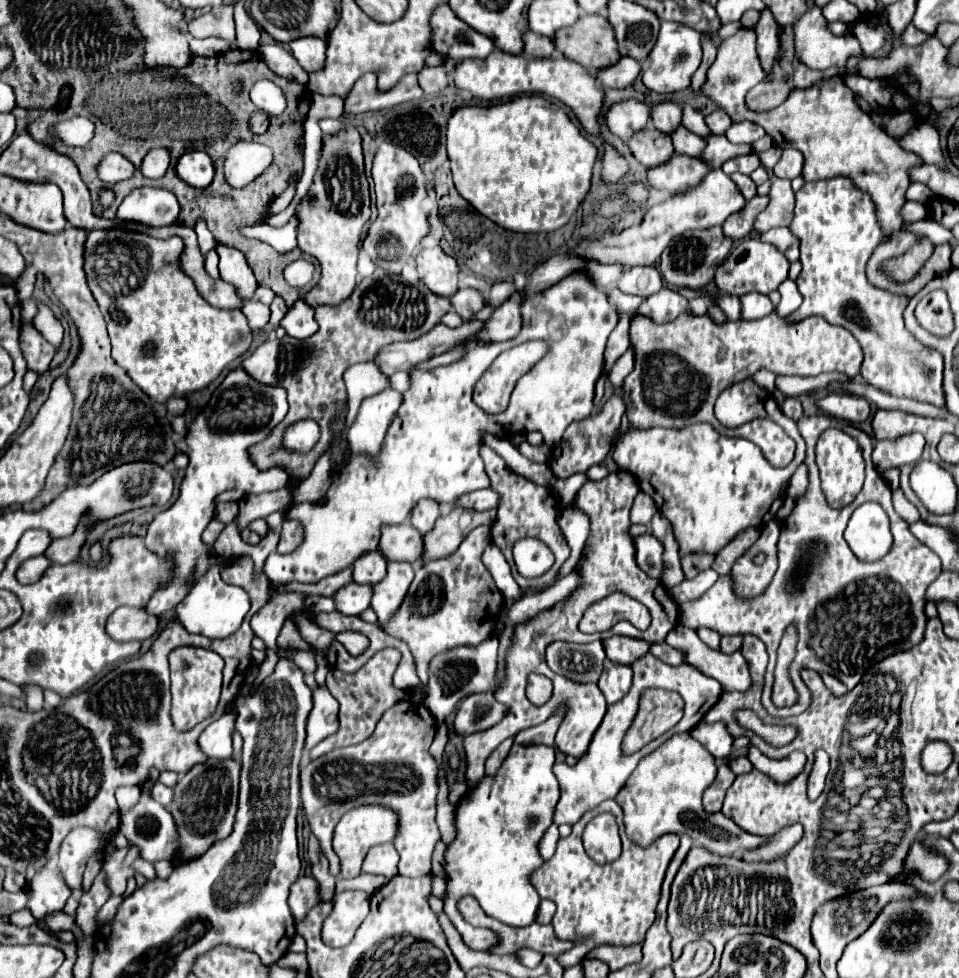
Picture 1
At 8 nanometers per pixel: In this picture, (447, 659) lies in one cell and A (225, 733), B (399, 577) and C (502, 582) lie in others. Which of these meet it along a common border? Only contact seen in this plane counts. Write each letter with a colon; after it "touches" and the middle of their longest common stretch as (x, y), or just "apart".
A: apart
B: apart
C: apart

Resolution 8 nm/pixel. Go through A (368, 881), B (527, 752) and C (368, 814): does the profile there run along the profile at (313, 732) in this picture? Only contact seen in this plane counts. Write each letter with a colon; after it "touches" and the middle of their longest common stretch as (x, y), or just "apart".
A: apart
B: apart
C: apart

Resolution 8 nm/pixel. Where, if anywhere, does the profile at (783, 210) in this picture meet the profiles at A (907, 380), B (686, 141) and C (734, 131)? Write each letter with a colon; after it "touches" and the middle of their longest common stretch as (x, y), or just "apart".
A: touches (794, 210)
B: apart
C: apart

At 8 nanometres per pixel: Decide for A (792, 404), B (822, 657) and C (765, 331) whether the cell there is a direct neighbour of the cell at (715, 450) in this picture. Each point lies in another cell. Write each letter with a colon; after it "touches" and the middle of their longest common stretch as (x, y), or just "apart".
A: touches (786, 415)
B: touches (803, 438)
C: touches (735, 436)

